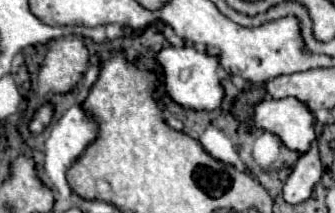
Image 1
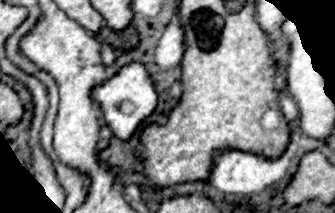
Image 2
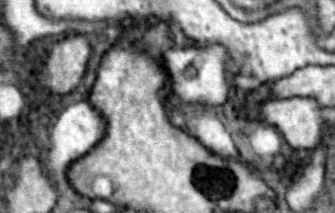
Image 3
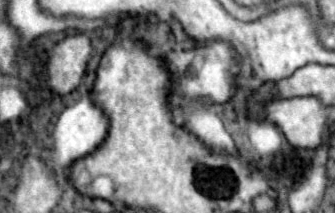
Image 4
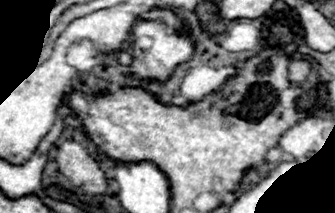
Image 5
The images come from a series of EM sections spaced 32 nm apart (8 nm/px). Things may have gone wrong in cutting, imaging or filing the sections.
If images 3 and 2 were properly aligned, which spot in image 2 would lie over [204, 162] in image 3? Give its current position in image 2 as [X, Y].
[195, 46]

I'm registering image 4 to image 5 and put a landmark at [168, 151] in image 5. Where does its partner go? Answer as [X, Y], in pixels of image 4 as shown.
[129, 129]

